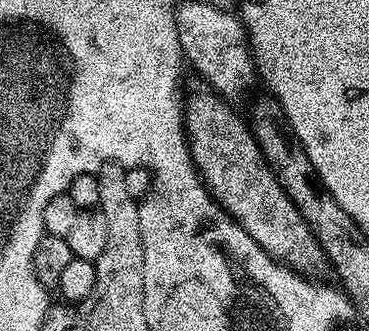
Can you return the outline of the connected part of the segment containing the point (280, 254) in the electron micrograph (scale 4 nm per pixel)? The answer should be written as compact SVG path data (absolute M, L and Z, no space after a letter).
M211 90L196 92L192 97L187 97L184 104L184 130L188 137L188 149L192 160L196 164L196 171L199 172L208 192L213 196L225 210L232 215L232 218L246 230L248 234L264 250L269 252L275 260L309 278L319 277L319 272L326 268L324 251L320 243L314 238L310 226L298 214L294 202L282 190L275 172L268 165L268 159L262 154L256 137L252 135L251 127L231 108L229 101L223 96L217 96Z

